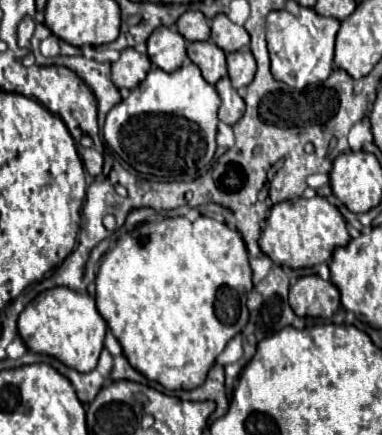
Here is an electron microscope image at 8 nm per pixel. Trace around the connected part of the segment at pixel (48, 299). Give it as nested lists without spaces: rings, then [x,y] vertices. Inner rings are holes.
[[[65,286],[41,292],[25,306],[19,316],[19,336],[29,350],[55,356],[77,372],[91,372],[97,366],[99,354],[103,350],[105,330],[107,324],[95,308],[95,298],[87,292],[75,292]]]

